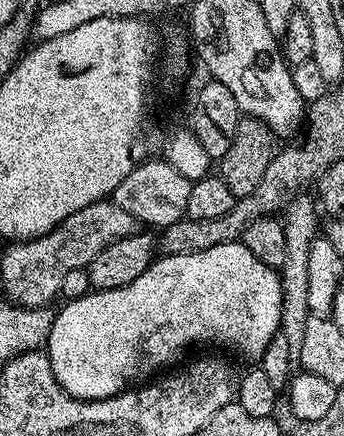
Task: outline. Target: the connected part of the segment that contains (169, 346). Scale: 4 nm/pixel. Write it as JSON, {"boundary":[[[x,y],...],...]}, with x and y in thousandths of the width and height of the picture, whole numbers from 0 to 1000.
{"boundary":[[[692,550],[660,560],[625,560],[625,569],[602,569],[590,578],[555,578],[552,583],[483,583],[459,589],[416,624],[416,633],[401,633],[395,642],[381,642],[358,661],[331,665],[270,665],[244,674],[235,683],[203,683],[186,695],[189,704],[157,718],[142,782],[137,787],[137,810],[148,826],[148,844],[160,853],[160,872],[212,913],[244,913],[250,922],[273,922],[291,913],[331,913],[340,904],[358,904],[366,894],[395,888],[401,878],[430,858],[453,853],[465,839],[491,839],[547,794],[573,794],[581,784],[610,784],[619,794],[657,794],[666,803],[680,803],[689,812],[703,812],[712,821],[756,823],[759,810],[788,789],[788,780],[814,759],[814,702],[823,697],[823,670],[817,667],[817,633],[797,612],[765,606]]]}

